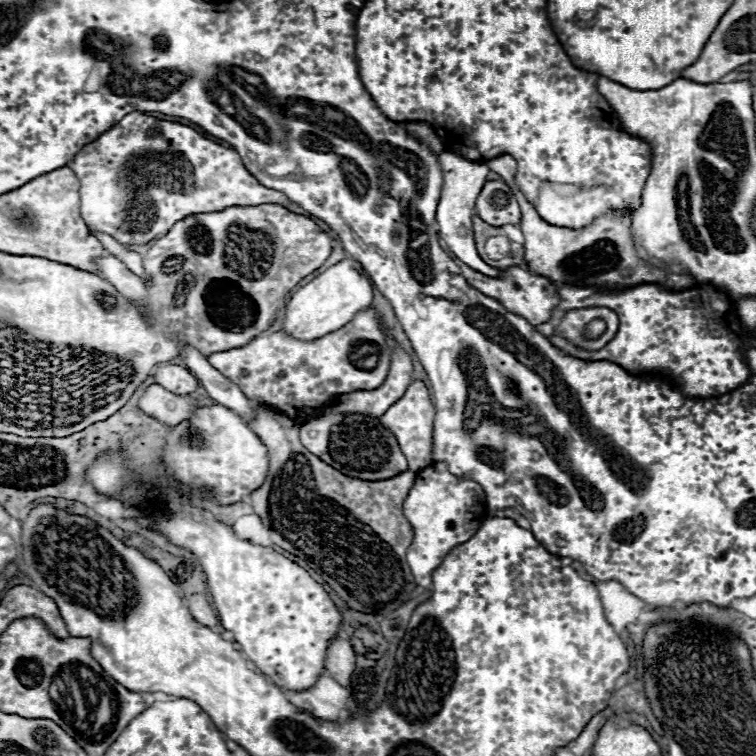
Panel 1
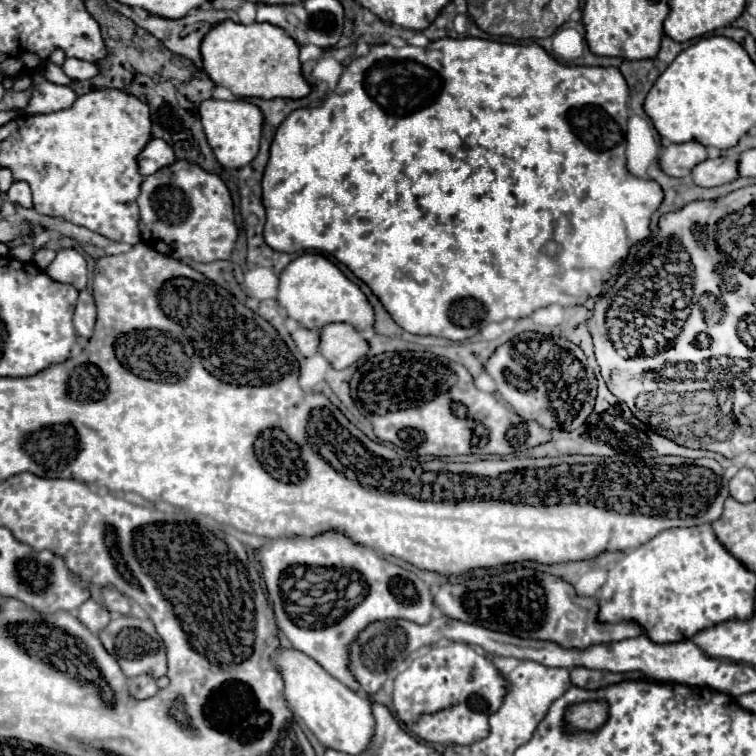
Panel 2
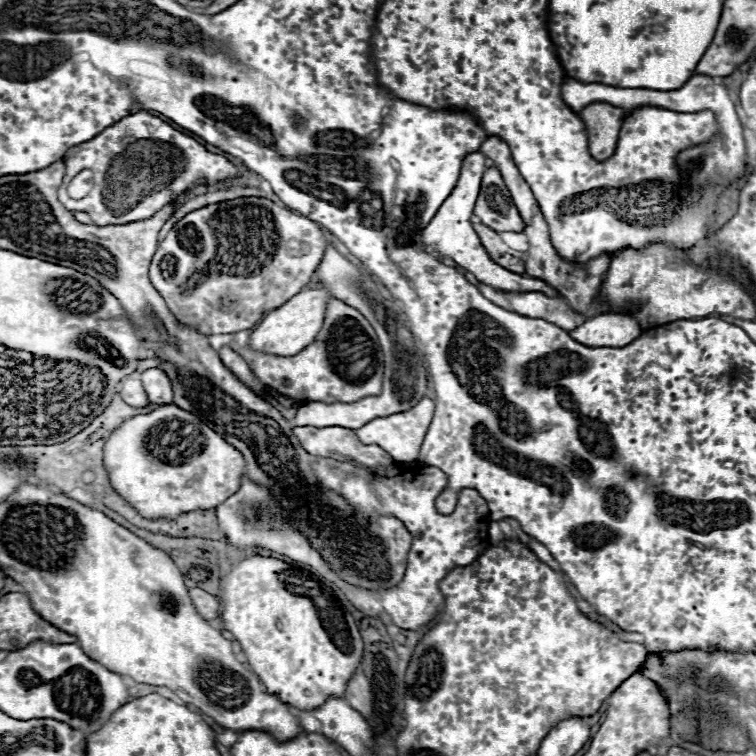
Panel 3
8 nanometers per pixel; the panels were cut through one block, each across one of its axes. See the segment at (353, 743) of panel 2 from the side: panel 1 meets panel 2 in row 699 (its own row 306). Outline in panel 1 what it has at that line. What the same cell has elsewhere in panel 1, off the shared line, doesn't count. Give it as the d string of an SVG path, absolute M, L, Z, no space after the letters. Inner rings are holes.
M346 258L292 294L290 302L284 308L280 332L286 332L296 340L318 340L342 328L346 322L354 318L356 312L368 308L370 302L372 284L368 276L364 274L360 262L356 262L354 258Z

